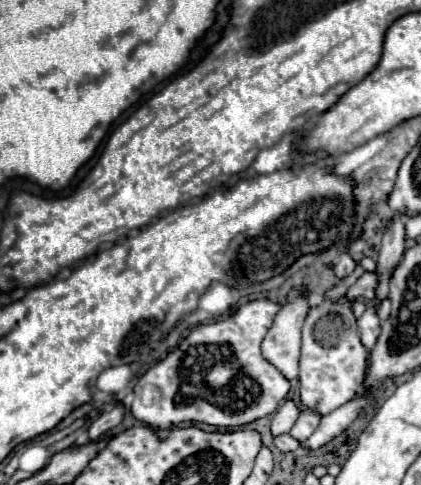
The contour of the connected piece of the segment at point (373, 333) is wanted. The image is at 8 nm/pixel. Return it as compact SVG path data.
M369 306L363 316L359 318L359 332L361 332L361 342L367 348L367 352L373 350L373 344L377 344L377 336L381 334L381 320L377 316L377 308Z

